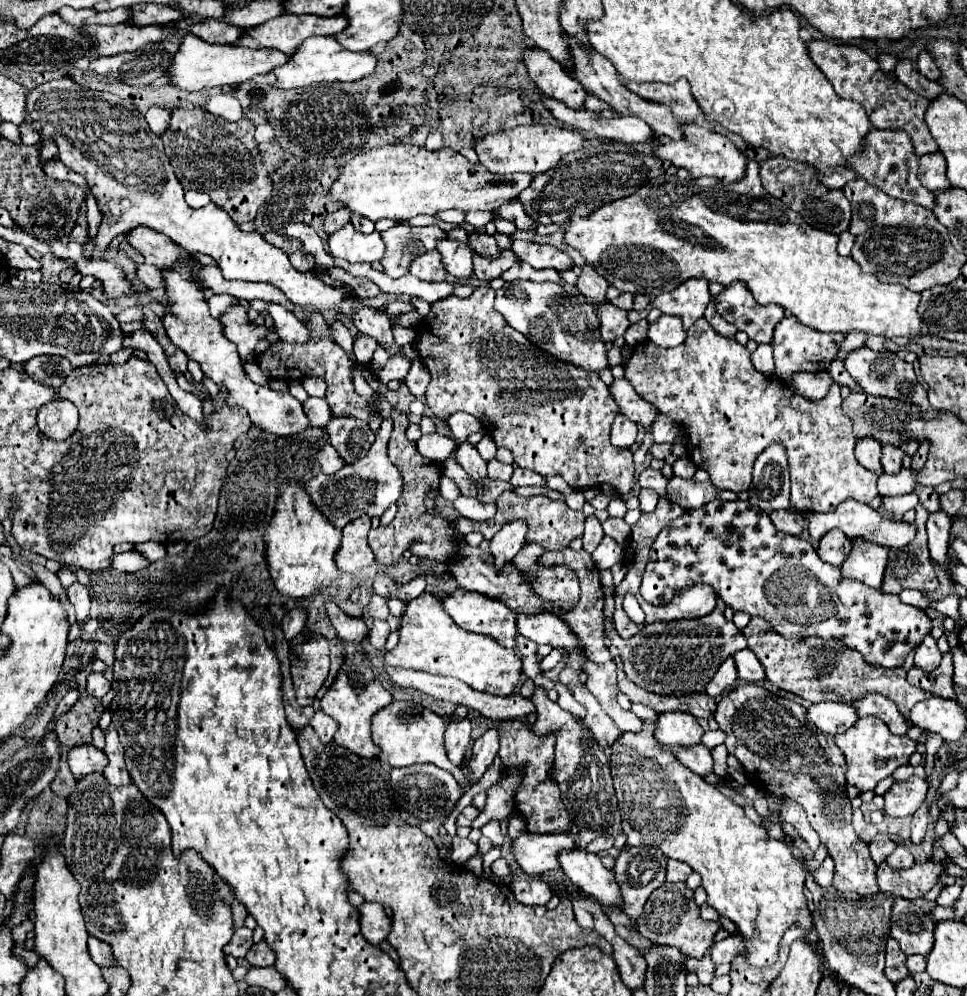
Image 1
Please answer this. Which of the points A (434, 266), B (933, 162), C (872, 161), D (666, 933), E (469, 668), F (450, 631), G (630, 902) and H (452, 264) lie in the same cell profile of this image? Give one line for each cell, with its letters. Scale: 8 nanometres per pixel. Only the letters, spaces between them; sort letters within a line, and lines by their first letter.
A
B
C
D
E F
G
H

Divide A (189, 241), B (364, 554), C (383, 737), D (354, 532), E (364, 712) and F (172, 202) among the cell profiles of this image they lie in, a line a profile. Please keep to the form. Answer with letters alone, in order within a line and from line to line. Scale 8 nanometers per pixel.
A F
B D
C
E

